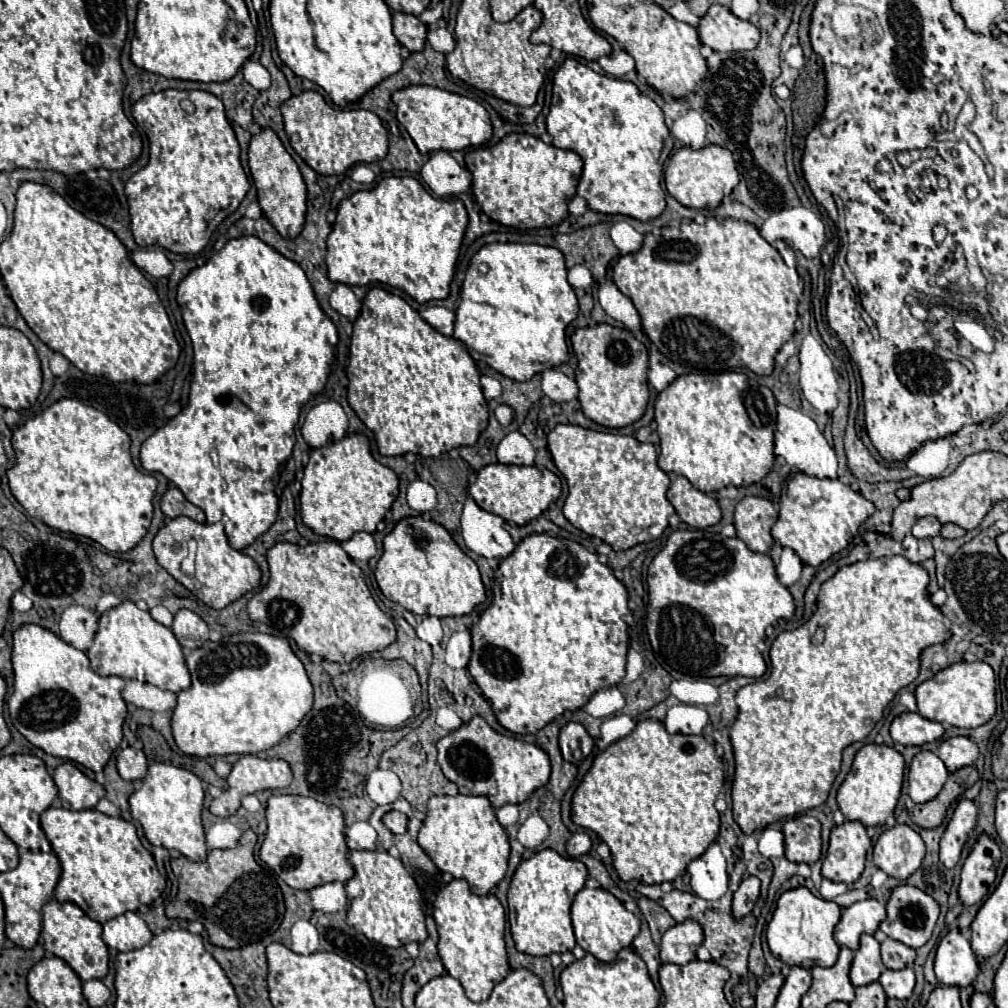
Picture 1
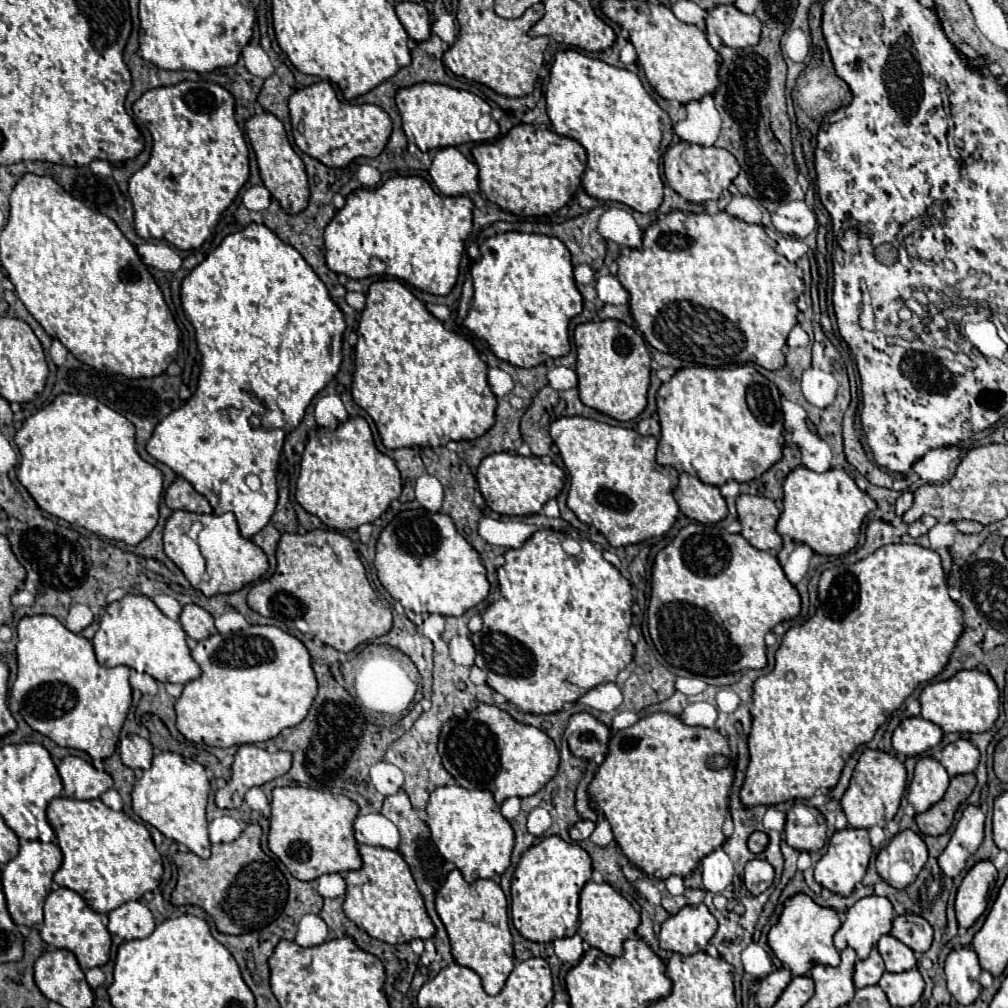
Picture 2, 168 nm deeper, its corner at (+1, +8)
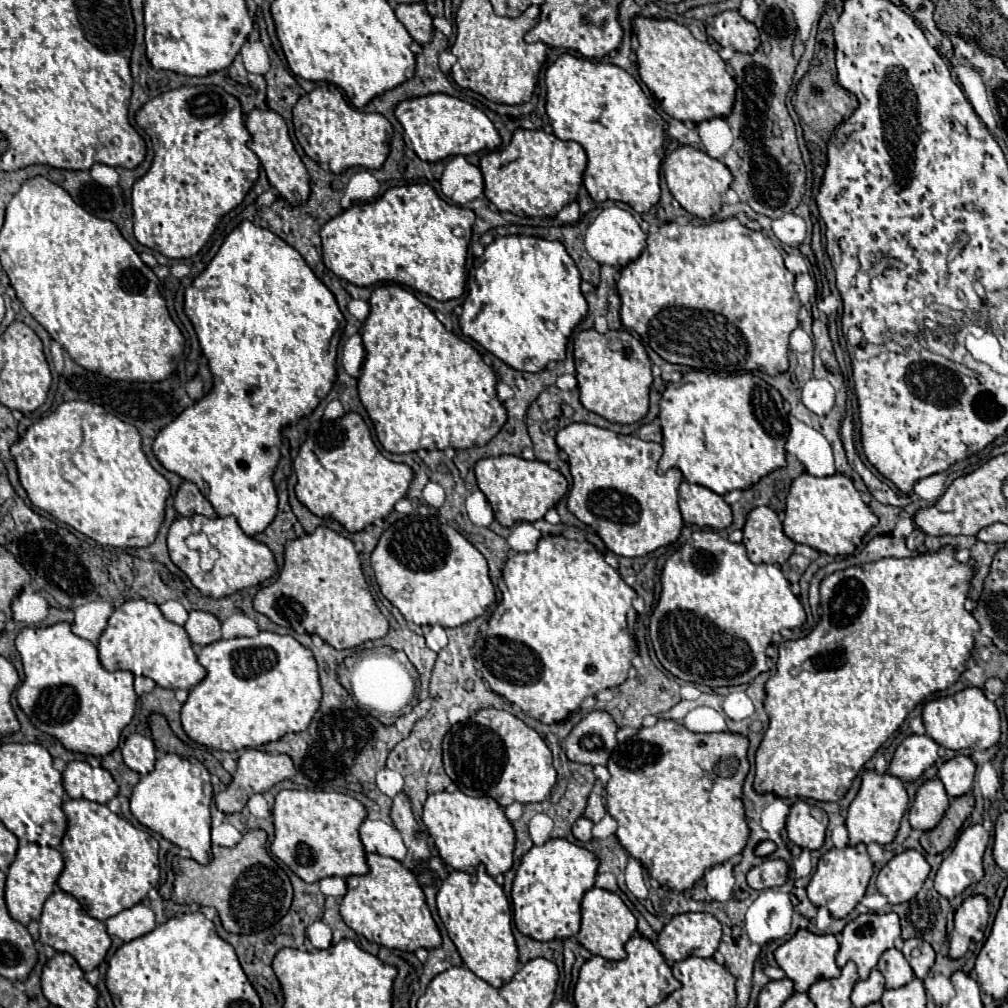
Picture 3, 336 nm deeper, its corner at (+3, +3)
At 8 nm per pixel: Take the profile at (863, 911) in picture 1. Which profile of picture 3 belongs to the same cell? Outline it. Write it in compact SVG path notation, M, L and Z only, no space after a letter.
M860 914L852 922L846 924L846 928L840 934L840 950L836 956L836 964L842 968L848 960L852 960L858 966L860 980L866 980L870 970L876 968L878 958L888 950L894 948L894 940L900 938L900 918L898 914Z

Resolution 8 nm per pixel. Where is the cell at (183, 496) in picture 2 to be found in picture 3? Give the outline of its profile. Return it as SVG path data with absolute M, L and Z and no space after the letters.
M182 482L176 498L174 498L174 508L180 516L194 516L194 514L204 514L206 518L216 518L218 514L214 512L212 504L202 496L198 486L194 482Z

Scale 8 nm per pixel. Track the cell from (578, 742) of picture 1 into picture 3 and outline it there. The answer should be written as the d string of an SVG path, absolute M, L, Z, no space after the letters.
M594 710L568 734L564 740L564 752L578 764L602 764L606 766L610 754L618 746L618 726L606 710Z

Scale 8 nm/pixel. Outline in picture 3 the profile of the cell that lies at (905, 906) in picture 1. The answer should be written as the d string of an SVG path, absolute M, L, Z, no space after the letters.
M912 938L912 940L904 942L902 954L906 956L908 964L912 966L914 976L920 978L920 980L924 980L928 976L928 972L934 966L934 958L936 958L932 946L928 942L924 942L924 940L918 940L918 938Z

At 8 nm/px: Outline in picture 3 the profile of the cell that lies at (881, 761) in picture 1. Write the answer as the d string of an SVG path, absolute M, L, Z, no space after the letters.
M866 770L862 774L862 786L858 796L848 808L848 818L846 818L846 828L850 832L850 846L856 844L890 844L900 828L900 820L908 808L908 794L904 788L904 782L896 776L890 774L876 774L874 770Z

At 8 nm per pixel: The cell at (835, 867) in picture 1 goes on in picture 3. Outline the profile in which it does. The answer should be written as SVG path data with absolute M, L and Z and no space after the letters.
M864 844L846 846L846 848L832 848L818 860L818 870L808 884L808 898L810 902L820 908L824 906L832 918L846 918L854 906L862 900L866 886L874 874L874 866L866 852Z

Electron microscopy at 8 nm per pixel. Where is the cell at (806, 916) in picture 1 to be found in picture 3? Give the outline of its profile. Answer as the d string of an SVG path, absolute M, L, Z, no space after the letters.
M798 930L786 944L782 944L776 950L776 962L786 972L786 976L794 982L794 988L798 992L808 992L808 988L814 982L822 978L836 978L840 974L840 968L834 962L836 952L838 952L838 940L832 934L816 936L808 930Z

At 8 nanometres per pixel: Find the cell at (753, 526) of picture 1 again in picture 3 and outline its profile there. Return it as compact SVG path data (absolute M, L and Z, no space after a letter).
M768 506L754 508L748 514L748 520L746 520L746 526L742 532L744 532L742 542L744 542L752 562L782 566L790 558L790 554L794 552L794 546L796 546L784 534L778 514Z

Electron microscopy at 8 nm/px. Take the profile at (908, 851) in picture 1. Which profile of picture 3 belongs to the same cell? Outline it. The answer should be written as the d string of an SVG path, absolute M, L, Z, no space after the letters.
M906 850L896 854L876 878L876 888L890 904L902 904L912 900L924 886L930 874L930 864L916 850Z

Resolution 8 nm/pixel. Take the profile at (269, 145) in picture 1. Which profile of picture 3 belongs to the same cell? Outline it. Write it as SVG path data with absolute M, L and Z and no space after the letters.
M254 108L246 116L246 128L252 134L250 148L258 156L260 164L264 166L272 188L276 188L278 194L282 198L286 198L292 206L298 206L298 204L306 202L308 196L310 196L310 178L308 178L304 162L300 160L300 156L298 156L298 152L296 152L296 148L294 148L294 144L290 140L288 126L286 126L284 118L280 114L276 114L274 110Z

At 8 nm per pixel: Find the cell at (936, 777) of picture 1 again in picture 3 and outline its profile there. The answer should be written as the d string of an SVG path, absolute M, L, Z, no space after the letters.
M938 778L926 780L920 786L916 800L910 808L910 826L920 832L932 830L942 820L944 812L948 810L948 804L950 804L950 798L942 782Z

